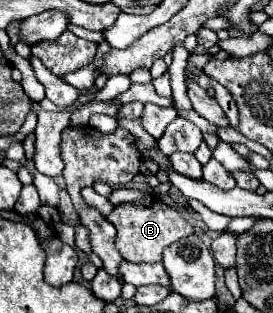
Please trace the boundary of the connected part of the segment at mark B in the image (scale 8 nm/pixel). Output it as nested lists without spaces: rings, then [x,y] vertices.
[[[144,195],[138,201],[122,203],[106,215],[106,219],[116,227],[116,245],[122,257],[130,263],[156,263],[162,261],[162,251],[170,243],[188,237],[194,233],[194,227],[166,203],[156,199],[154,195]]]

